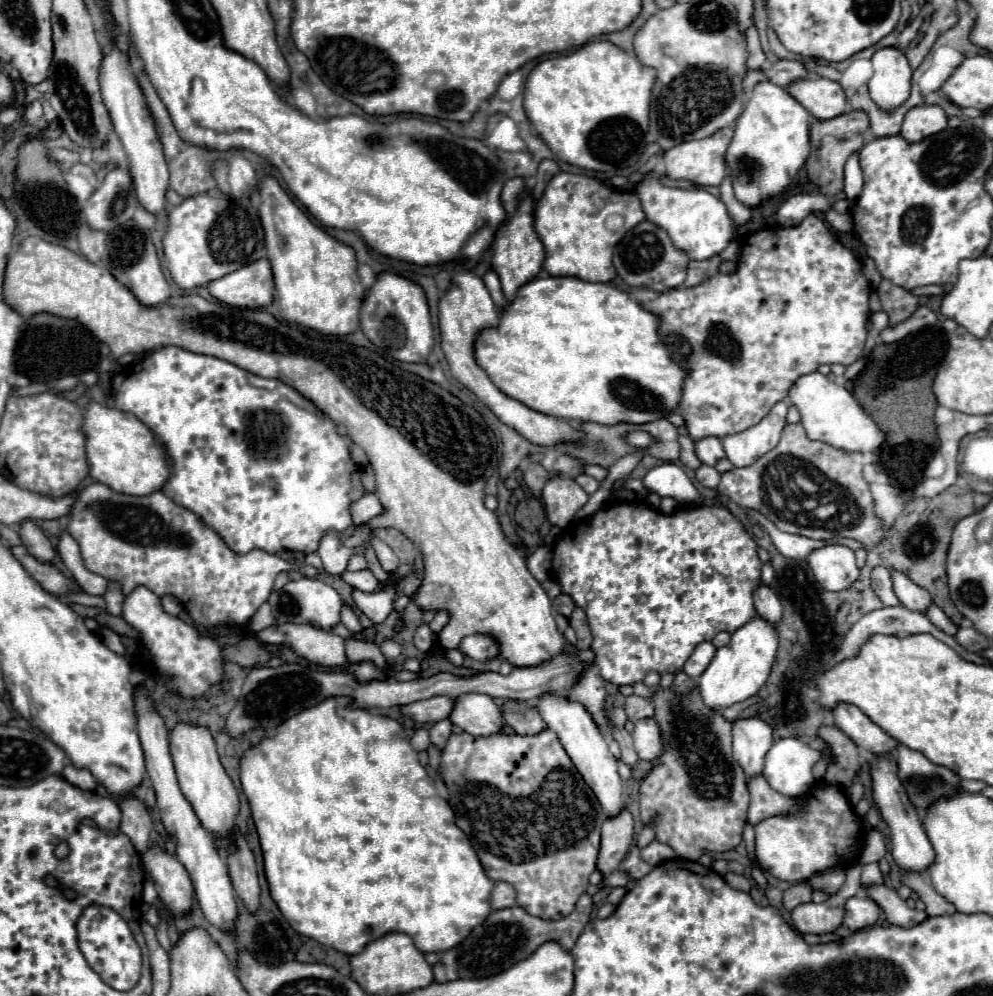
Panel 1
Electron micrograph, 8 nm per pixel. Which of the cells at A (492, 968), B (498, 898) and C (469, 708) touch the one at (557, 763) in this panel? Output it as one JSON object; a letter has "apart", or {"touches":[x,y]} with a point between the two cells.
{"A":{"touches":[550,919]},"B":{"touches":[512,886]},"C":{"touches":[481,735]}}

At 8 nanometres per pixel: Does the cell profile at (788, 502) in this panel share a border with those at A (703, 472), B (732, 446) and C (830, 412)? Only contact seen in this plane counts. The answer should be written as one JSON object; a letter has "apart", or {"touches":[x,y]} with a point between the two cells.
{"A":{"touches":[719,481]},"B":{"touches":[765,452]},"C":{"touches":[825,442]}}

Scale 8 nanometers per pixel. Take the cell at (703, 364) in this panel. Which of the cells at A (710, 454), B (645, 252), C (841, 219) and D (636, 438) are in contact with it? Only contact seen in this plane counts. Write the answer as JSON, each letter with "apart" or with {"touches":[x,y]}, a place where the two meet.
{"A":{"touches":[707,436]},"B":{"touches":[670,289]},"C":{"touches":[828,224]},"D":"apart"}

